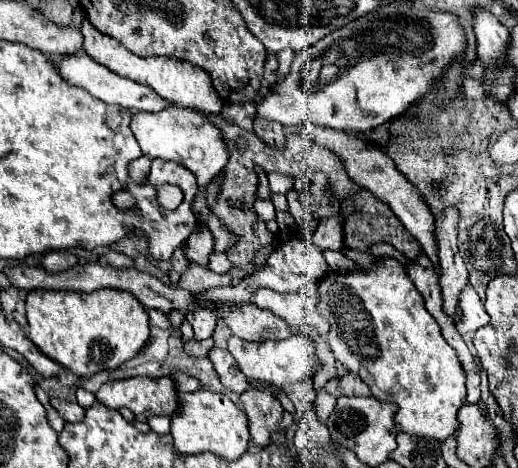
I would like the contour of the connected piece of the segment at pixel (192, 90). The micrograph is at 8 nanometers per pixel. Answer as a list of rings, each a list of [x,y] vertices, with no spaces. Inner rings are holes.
[[[83,18],[83,36],[85,36],[85,42],[83,42],[85,52],[93,60],[105,64],[109,70],[113,70],[125,78],[133,78],[135,82],[151,86],[157,94],[161,94],[161,98],[173,102],[175,106],[185,106],[185,108],[193,108],[193,110],[207,112],[207,114],[221,112],[225,102],[217,94],[217,90],[211,82],[211,76],[203,68],[193,66],[183,60],[173,60],[173,58],[163,58],[163,56],[153,56],[153,58],[135,56],[129,50],[125,50],[125,46],[121,46],[117,40],[103,36],[87,18]]]

